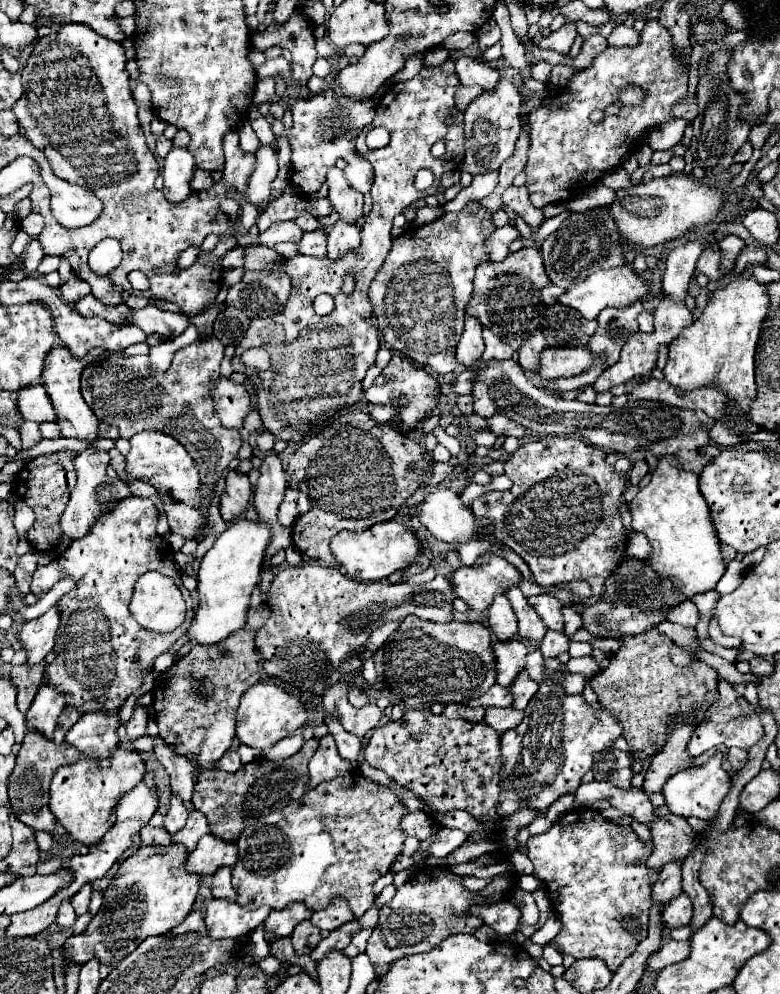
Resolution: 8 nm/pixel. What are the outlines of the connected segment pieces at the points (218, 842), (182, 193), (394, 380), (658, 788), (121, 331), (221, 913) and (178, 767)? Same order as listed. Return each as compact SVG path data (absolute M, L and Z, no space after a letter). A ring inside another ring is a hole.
M207 833L201 837L197 849L189 853L187 871L195 875L213 875L217 869L233 867L235 863L237 863L237 845Z
M173 147L169 155L163 159L163 171L161 171L165 179L163 193L171 203L181 203L191 195L189 183L193 179L195 169L197 169L195 159L193 155L189 155L187 149Z
M395 355L389 365L381 371L381 375L373 381L373 385L365 391L365 399L369 403L375 403L375 405L397 405L397 399L405 395L409 399L409 403L405 407L399 407L395 409L395 415L391 417L391 423L395 427L401 425L401 431L403 433L409 433L413 429L417 429L419 421L423 421L437 405L439 405L439 395L441 395L441 385L439 381L429 375L423 367L415 367L409 359L405 357L399 357Z
M685 719L677 721L673 725L673 729L669 729L669 737L667 737L667 745L663 747L661 753L657 753L649 765L649 769L645 771L645 781L643 781L643 791L647 795L651 793L661 793L663 791L663 783L675 775L677 771L695 767L693 765L693 757L687 753L687 743L691 739L693 733L693 725L687 723Z
M45 289L41 295L41 303L49 307L53 321L55 321L55 329L59 339L65 343L65 347L73 353L73 357L85 357L91 349L109 349L109 351L123 351L125 347L133 345L133 343L145 343L147 335L133 325L125 325L125 327L115 327L111 323L107 323L105 319L99 317L83 317L77 311L73 311L55 291Z
M211 899L205 911L207 935L211 939L239 939L263 923L269 913L269 907L257 907L255 911L249 911L239 903Z
M155 737L153 753L155 753L157 761L165 767L165 771L171 777L171 791L173 791L173 795L183 799L189 811L195 811L193 803L191 803L193 785L195 785L195 781L193 781L195 765L189 763L189 759L177 755L173 749L169 749L169 745L161 737Z

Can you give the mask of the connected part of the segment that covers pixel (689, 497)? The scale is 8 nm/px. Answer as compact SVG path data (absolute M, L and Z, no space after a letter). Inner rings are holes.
M659 459L649 485L635 495L629 509L633 515L631 527L641 531L651 543L651 553L643 559L647 567L663 579L673 579L675 589L687 599L715 589L727 567L695 473L677 467L677 459Z

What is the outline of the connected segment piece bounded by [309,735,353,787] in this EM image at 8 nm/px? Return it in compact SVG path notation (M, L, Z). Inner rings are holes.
M325 735L319 741L317 753L309 761L309 787L317 787L323 781L347 775L351 771L353 771L351 763L339 757L335 739L331 735Z

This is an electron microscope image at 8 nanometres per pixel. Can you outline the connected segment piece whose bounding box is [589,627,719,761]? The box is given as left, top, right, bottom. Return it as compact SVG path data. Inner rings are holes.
M655 627L645 635L633 635L633 639L625 639L621 649L611 657L609 667L601 669L589 681L601 707L623 725L623 737L627 739L627 755L631 761L645 761L661 751L667 735L665 729L669 729L669 719L673 719L673 715L683 713L681 717L687 715L689 721L699 723L697 713L701 711L703 721L705 711L717 703L717 671L703 661L695 661L691 667L673 665L669 659L671 645L673 641Z

